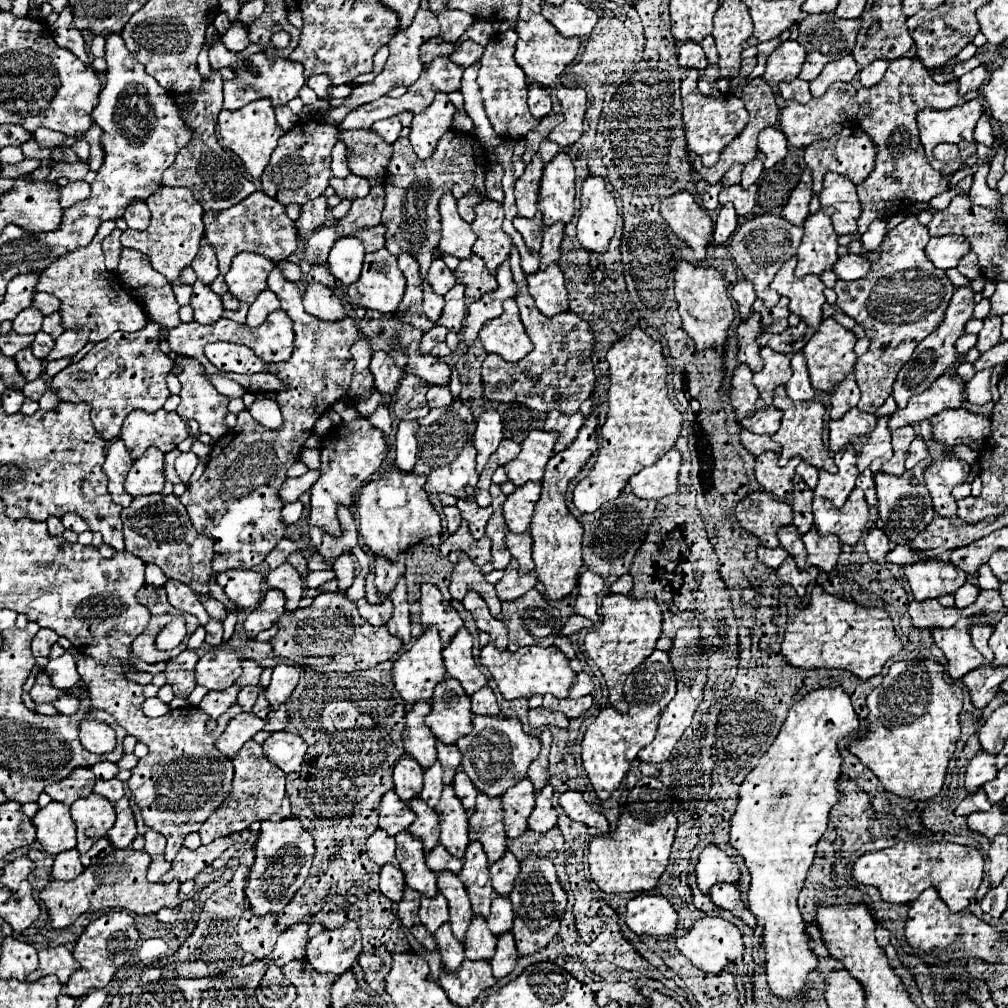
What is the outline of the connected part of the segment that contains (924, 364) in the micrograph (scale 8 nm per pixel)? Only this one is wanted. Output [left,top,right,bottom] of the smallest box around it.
[891,276,985,410]

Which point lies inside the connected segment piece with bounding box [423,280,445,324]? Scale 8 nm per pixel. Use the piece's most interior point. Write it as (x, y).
(433, 304)

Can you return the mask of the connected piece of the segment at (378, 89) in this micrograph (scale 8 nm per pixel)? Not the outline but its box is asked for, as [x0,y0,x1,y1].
[323,10,439,128]

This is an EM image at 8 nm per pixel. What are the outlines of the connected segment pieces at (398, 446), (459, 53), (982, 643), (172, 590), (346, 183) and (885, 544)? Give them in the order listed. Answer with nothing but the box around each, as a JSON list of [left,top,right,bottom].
[[395,420,419,472],[449,40,485,66],[969,620,993,664],[165,580,209,626],[329,176,369,200],[865,528,891,562]]

